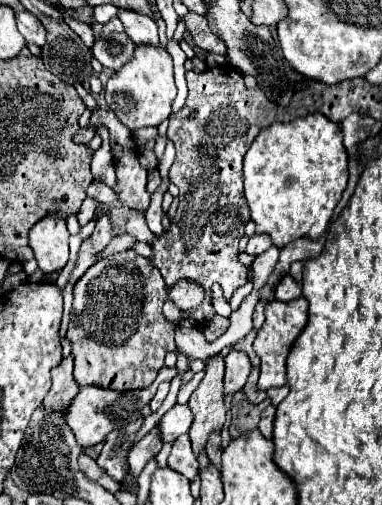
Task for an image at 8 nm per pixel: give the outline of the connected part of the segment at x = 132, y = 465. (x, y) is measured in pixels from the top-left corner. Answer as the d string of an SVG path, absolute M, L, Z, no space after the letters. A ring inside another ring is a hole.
M154 428L154 430L150 430L150 432L130 450L130 454L128 454L130 474L132 474L134 478L138 478L140 472L142 472L142 468L146 466L146 462L148 462L152 456L156 456L156 454L160 452L160 448L162 448L162 440L160 440L160 436L158 436L158 430Z

